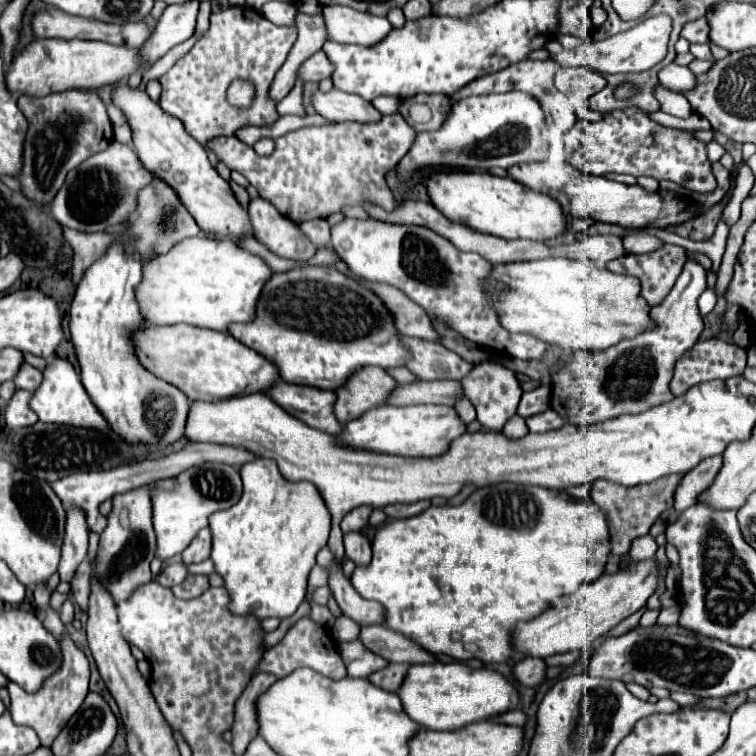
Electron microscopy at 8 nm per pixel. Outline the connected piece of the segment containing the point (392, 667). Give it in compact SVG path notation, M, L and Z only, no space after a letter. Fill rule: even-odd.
M388 664L384 670L370 674L368 680L386 692L398 692L398 688L406 676L406 670L408 670L408 664Z

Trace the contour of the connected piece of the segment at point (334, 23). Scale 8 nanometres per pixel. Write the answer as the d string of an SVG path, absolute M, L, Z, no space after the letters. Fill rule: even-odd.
M324 6L322 8L326 24L326 40L338 44L358 44L374 46L382 42L392 30L392 24L382 16L362 14L348 6Z

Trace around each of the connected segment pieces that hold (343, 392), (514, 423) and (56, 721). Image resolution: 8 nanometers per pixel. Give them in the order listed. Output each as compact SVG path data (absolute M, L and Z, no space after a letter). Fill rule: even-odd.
M376 366L358 368L344 386L336 388L336 402L334 402L334 416L346 424L362 416L366 410L382 406L390 396L390 390L396 388L396 380L386 374L386 370Z
M514 416L508 420L508 424L502 428L502 434L510 436L510 438L522 438L528 434L528 426L526 426L526 420L520 418L520 416Z
M64 634L64 638L60 640L60 646L62 646L62 654L64 654L64 660L62 660L62 668L50 676L42 690L30 694L26 690L22 690L18 684L10 682L8 684L8 690L10 690L10 698L12 698L12 706L10 706L10 712L12 712L12 720L16 724L24 724L24 726L30 726L38 738L40 738L40 744L42 746L52 746L54 738L60 734L62 726L66 726L66 722L72 718L72 714L82 706L86 694L88 694L88 678L90 678L90 668L88 668L88 660L86 656L74 646L74 642L70 640L68 634Z

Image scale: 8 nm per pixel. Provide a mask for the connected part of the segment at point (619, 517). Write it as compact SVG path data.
M670 474L666 478L660 478L658 482L650 482L650 484L642 484L642 486L634 486L634 488L614 486L614 482L594 482L592 484L592 500L610 514L612 554L618 554L618 556L626 554L630 550L630 544L634 538L650 532L658 514L674 504L674 490L676 490L680 478L682 478L682 474Z

